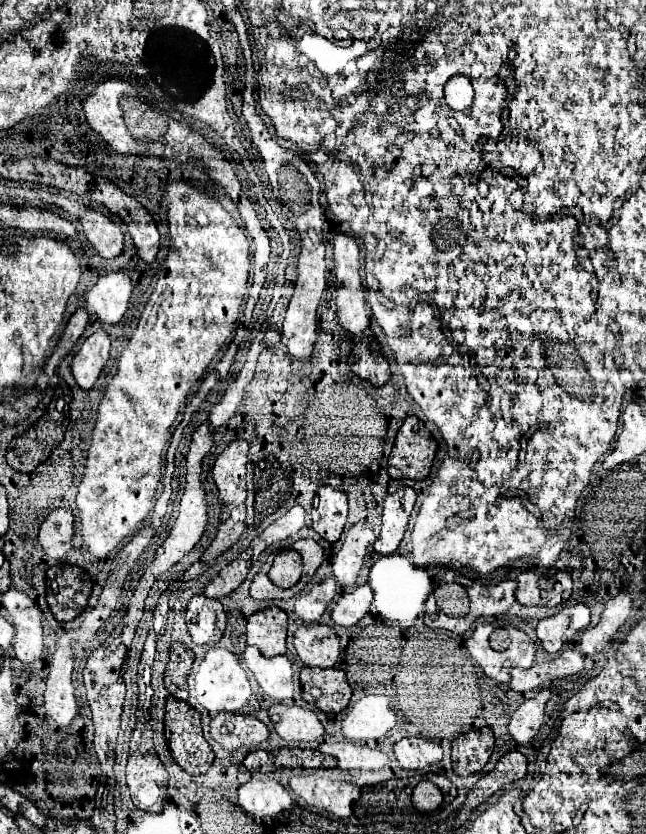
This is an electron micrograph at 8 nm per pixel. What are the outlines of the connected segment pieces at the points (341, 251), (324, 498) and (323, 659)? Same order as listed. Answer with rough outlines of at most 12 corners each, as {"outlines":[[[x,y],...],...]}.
{"outlines":[[[349,234],[333,244],[339,324],[369,328],[359,248]],[[321,486],[313,502],[313,530],[337,542],[347,520],[347,494]],[[327,624],[301,626],[293,646],[305,666],[333,668],[339,636]]]}

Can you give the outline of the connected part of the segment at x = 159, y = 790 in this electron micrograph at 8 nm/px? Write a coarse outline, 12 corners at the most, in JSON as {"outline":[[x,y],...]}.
{"outline":[[133,746],[127,786],[143,812],[163,812],[167,774],[159,756]]}

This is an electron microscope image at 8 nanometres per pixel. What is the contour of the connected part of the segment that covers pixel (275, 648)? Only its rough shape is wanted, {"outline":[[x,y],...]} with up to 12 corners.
{"outline":[[273,606],[247,620],[247,644],[285,654],[287,614]]}

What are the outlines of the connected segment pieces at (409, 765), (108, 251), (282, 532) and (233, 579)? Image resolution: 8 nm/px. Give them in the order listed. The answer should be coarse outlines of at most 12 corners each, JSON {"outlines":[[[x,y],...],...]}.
{"outlines":[[[403,736],[393,746],[407,770],[441,762],[443,748],[423,736]],[[95,212],[83,232],[103,258],[123,252],[123,232],[117,222]],[[295,504],[263,532],[267,542],[279,542],[301,530],[305,512]],[[251,556],[227,564],[203,594],[223,598],[245,580]]]}

